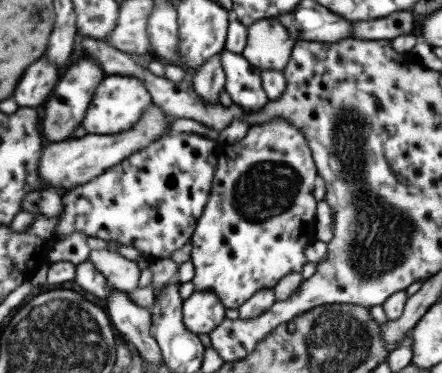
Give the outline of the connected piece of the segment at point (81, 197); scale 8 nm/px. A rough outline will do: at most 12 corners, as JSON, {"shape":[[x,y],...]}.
{"shape":[[168,134],[64,192],[72,231],[172,256],[220,141]]}

